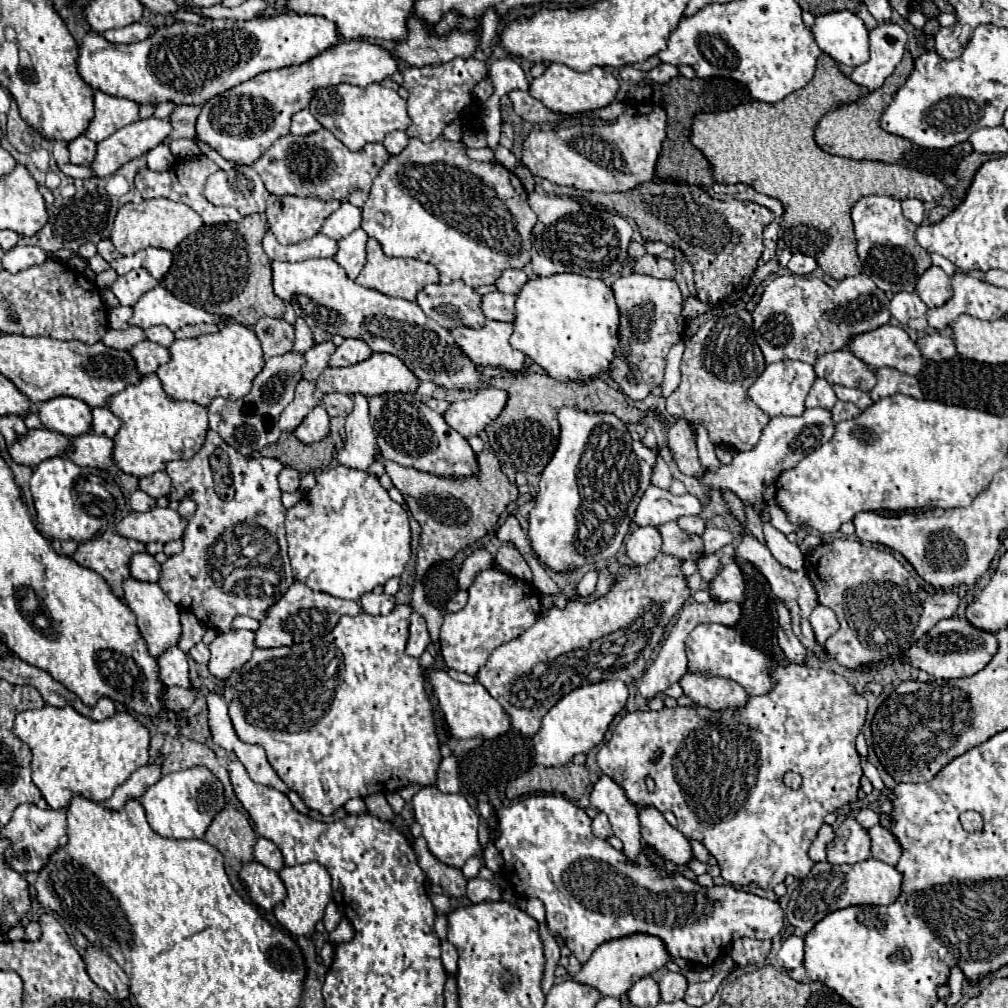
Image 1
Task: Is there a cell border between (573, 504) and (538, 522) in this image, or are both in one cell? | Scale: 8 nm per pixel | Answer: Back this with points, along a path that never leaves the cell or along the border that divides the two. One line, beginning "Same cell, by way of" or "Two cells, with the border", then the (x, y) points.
Same cell, by way of (537, 531)

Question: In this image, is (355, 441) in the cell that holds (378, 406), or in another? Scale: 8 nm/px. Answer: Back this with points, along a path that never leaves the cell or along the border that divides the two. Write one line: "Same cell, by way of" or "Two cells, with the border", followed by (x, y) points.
Two cells, with the border (368, 398), (369, 417), (371, 425), (373, 426), (375, 432), (377, 445), (379, 446), (379, 455)

